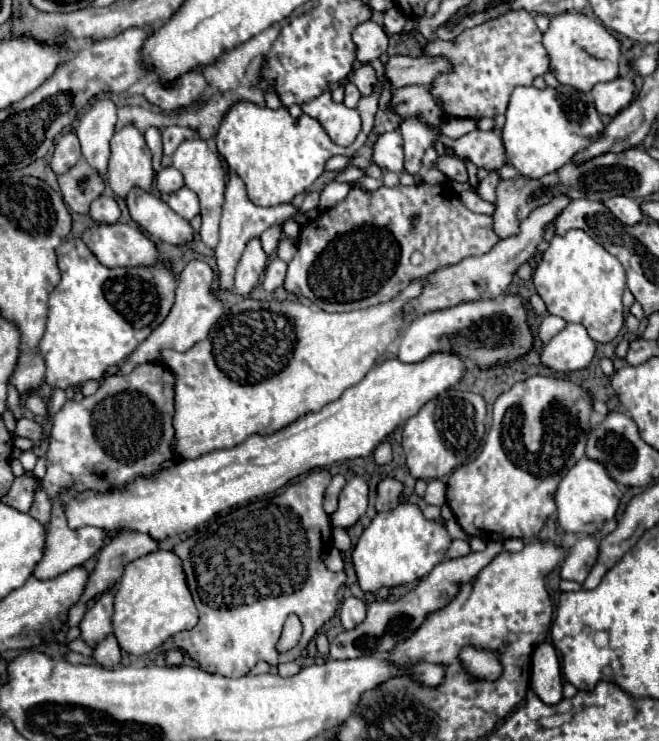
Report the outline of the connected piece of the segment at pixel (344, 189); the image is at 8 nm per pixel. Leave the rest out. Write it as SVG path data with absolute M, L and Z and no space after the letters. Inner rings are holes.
M330 182L330 184L322 190L322 196L320 196L320 210L328 210L328 208L332 208L334 204L346 200L346 196L348 196L350 190L352 190L350 184Z

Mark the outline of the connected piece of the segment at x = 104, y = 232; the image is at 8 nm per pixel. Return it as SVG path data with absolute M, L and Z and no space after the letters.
M98 224L82 234L84 244L108 268L156 266L160 252L156 244L140 230L128 224Z

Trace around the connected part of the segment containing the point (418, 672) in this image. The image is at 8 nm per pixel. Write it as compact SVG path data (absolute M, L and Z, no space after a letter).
M418 664L418 666L414 666L414 676L424 686L436 686L444 678L444 668L434 666L434 664Z

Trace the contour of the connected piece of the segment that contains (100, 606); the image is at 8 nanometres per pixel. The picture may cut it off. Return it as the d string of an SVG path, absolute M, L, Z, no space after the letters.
M104 592L96 598L94 606L90 610L86 610L82 622L80 622L80 638L88 644L88 646L94 646L96 642L100 642L106 634L112 632L112 622L110 622L110 616L112 616L112 592Z

